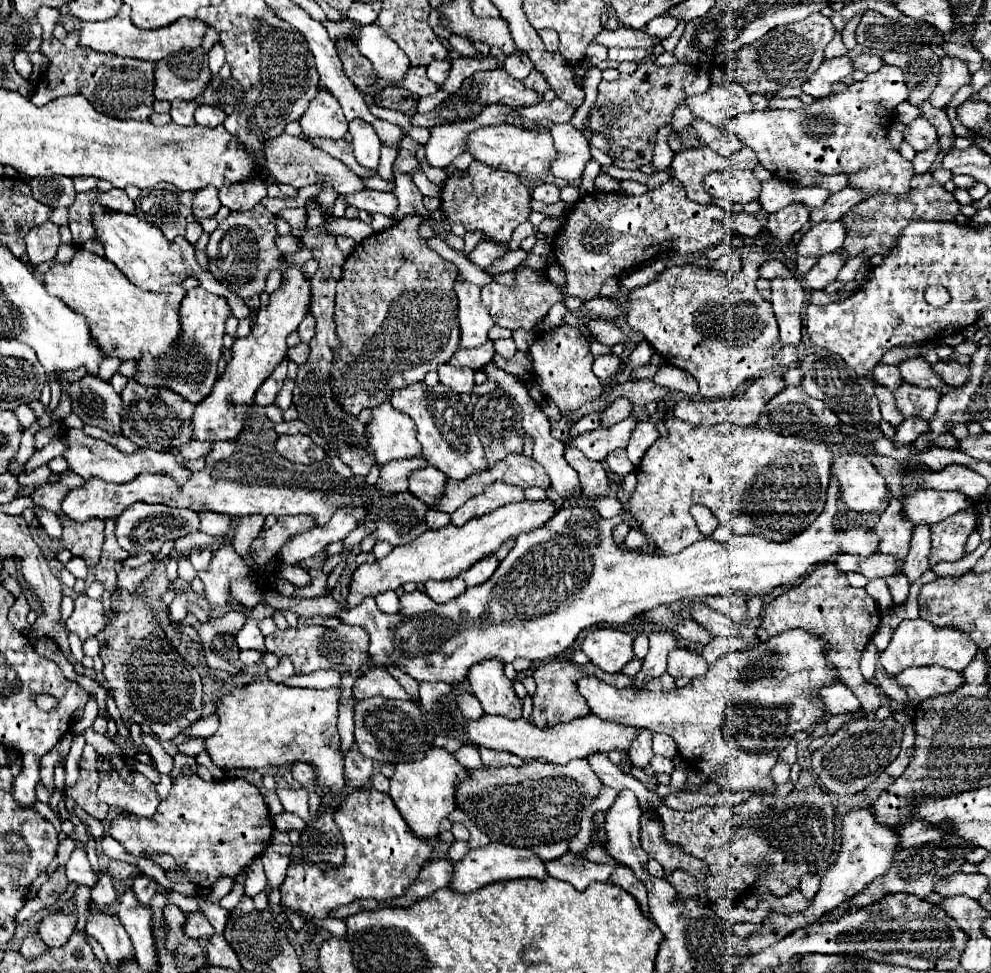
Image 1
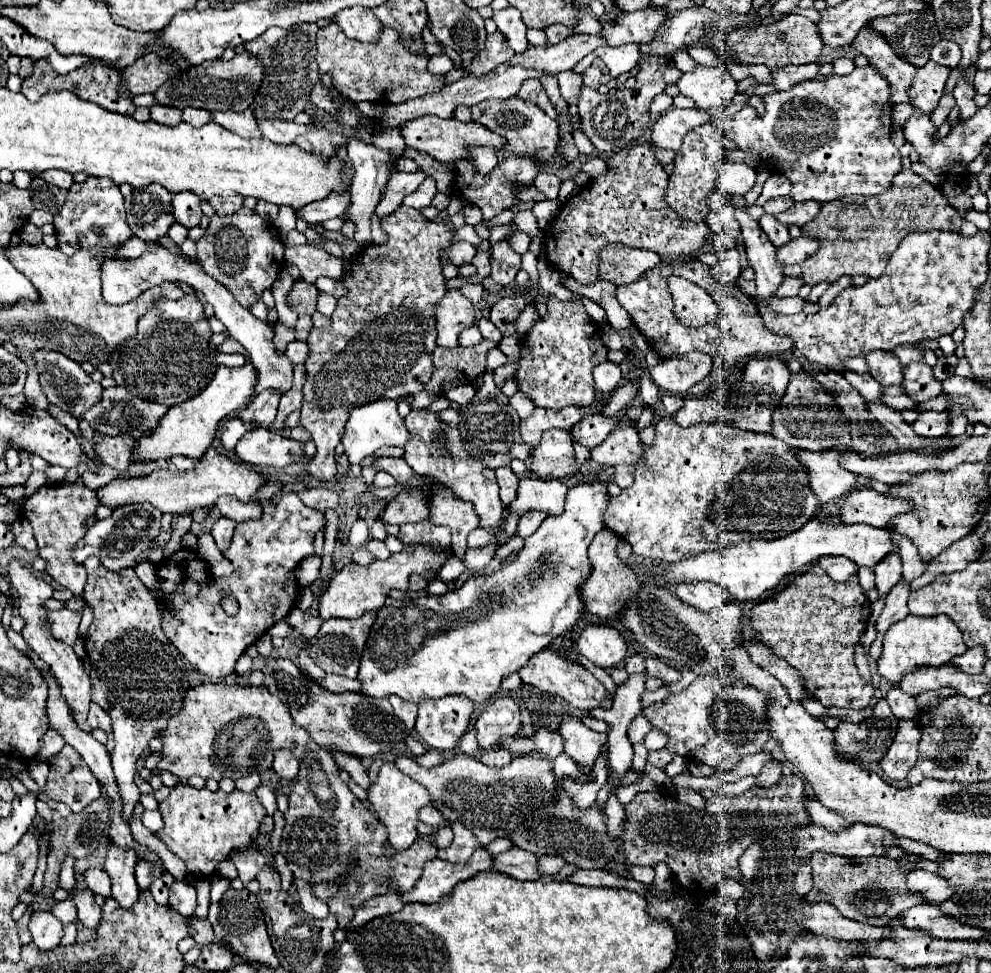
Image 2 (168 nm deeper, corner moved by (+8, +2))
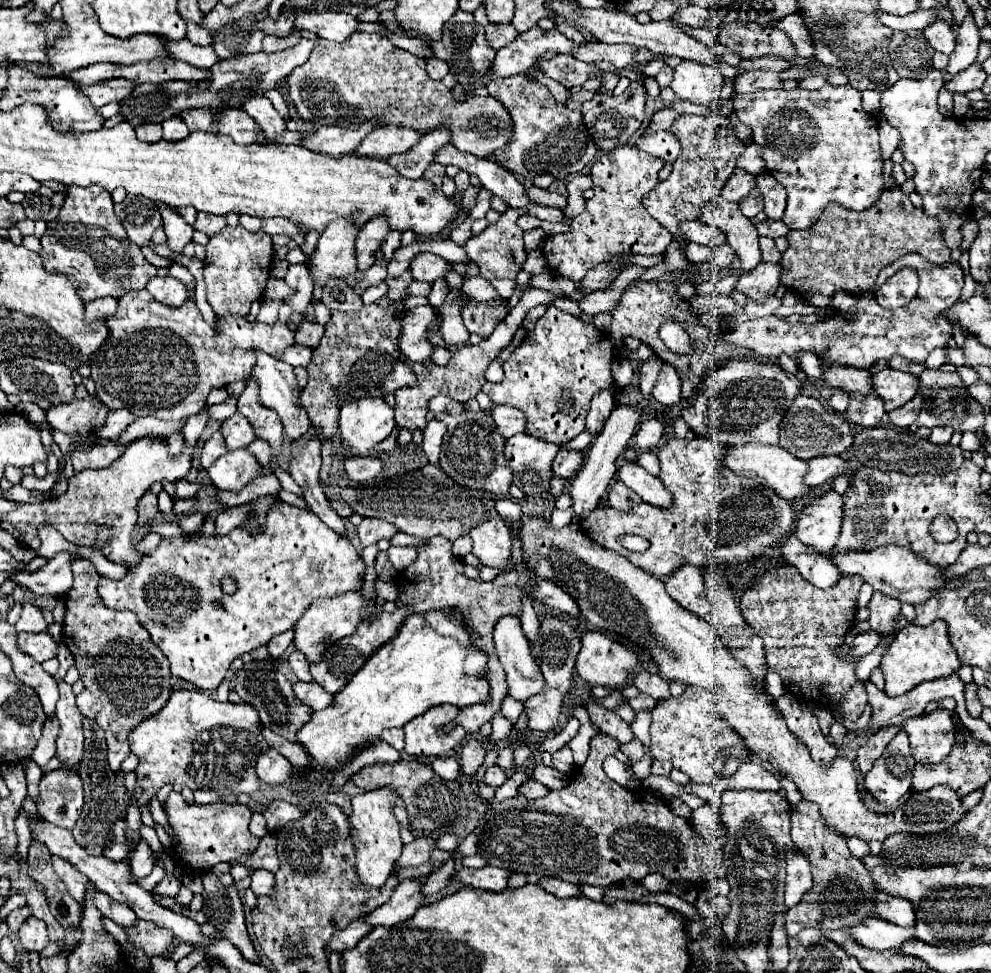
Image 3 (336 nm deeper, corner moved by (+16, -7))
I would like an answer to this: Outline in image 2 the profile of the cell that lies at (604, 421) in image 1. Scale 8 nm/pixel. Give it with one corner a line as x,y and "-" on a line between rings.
596,413
592,417
584,417
584,421
574,425
572,435
576,441
580,441
588,449
592,449
592,447
600,445
616,425
618,425
616,417
604,417
602,413

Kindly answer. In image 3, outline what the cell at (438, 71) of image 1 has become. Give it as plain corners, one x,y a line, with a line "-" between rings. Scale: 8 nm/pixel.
430,56
428,58
428,76
432,78
432,80
442,80
448,72
450,72
450,68
448,68
448,64
444,62
444,60
440,60
440,58
436,58
436,56

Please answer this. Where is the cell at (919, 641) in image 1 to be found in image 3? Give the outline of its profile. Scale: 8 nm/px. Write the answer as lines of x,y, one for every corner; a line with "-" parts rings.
936,620
930,626
916,626
906,624
896,632
894,642
886,650
880,662
880,670
886,678
886,694
888,696
900,696
908,690
916,688
918,684
926,680
938,680
948,678
958,672
960,660
956,658
956,652
952,650
952,644
948,640
948,624
944,620

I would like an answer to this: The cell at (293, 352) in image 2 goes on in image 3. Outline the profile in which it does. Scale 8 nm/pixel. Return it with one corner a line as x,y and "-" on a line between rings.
294,344
290,346
286,352
284,352
284,362
290,364
290,366
308,366
310,362
310,356
312,356
312,348
310,346
300,346
300,344

